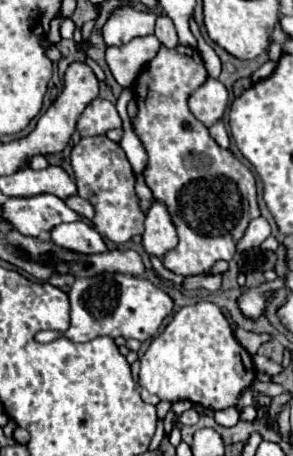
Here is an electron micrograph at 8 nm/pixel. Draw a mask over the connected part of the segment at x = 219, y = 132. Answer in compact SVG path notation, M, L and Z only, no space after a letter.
M216 121L210 129L210 135L212 135L212 139L220 145L220 147L228 147L228 133L226 133L226 129L224 129L224 123L222 121Z

